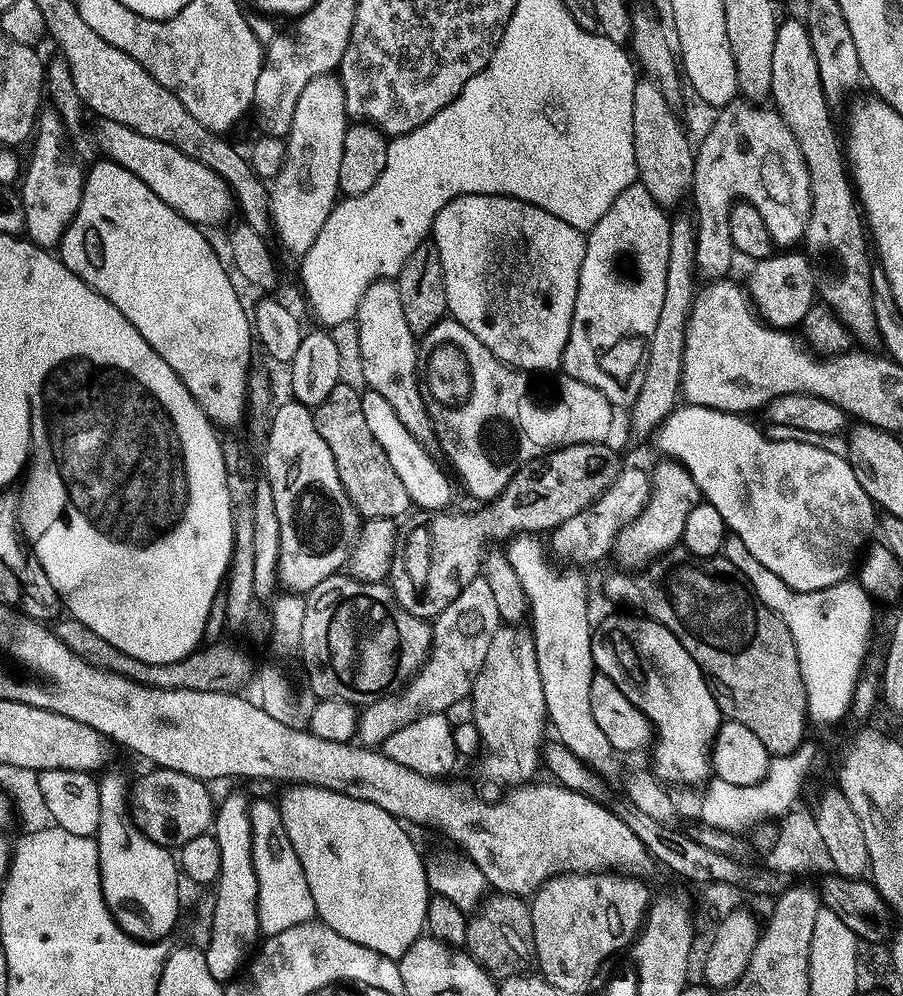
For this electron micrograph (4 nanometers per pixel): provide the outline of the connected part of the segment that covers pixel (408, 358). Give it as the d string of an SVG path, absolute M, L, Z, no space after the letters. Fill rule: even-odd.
M391 279L376 280L362 294L360 305L356 308L356 348L360 351L360 372L364 375L367 387L382 394L390 402L394 414L398 414L402 426L414 434L414 438L423 446L431 449L436 444L436 435L432 429L432 420L428 417L428 406L425 393L422 391L422 380L416 377L417 337L402 314L402 302L398 290Z

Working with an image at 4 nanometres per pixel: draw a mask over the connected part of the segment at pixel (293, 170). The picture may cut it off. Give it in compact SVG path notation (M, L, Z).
M329 74L314 78L302 90L294 106L294 118L284 146L284 161L271 177L269 214L274 237L295 258L303 258L314 246L318 230L338 203L338 166L342 162L344 133L350 127L350 117L344 108L344 95L339 79Z

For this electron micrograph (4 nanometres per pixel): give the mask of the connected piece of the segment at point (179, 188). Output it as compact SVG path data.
M101 118L95 122L96 148L101 152L99 155L130 170L130 174L142 178L142 182L146 182L146 186L150 186L150 190L154 190L154 194L158 194L158 198L166 202L166 206L182 214L182 218L204 230L216 228L219 224L227 225L233 219L231 216L232 212L234 216L237 211L237 202L231 189L222 177L217 176L214 170L207 168L203 162L187 157L169 143L146 138L119 122Z

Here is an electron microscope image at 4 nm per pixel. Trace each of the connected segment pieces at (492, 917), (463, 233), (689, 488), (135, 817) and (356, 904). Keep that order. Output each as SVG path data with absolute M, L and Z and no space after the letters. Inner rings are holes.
M503 894L489 895L475 909L474 915L469 919L466 930L464 939L466 951L493 978L522 976L531 969L528 967L533 967L536 964L532 909L521 897Z
M470 194L469 196L454 198L446 206L442 206L442 210L432 221L430 240L431 243L435 244L438 250L438 258L442 262L446 302L451 319L458 321L462 326L466 326L466 330L470 330L470 334L474 334L474 338L478 338L478 342L482 342L482 346L486 346L486 350L490 350L502 364L507 364L510 368L533 374L532 372L540 372L543 368L559 369L561 367L564 347L570 334L570 322L576 305L582 258L586 258L585 233L574 230L574 226L562 222L562 218L554 218L554 214L546 214L546 210L542 210L538 206L530 206L521 200L515 200L509 196Z
M661 459L656 469L651 469L652 493L644 509L616 536L612 543L611 555L616 555L618 563L624 570L644 570L649 567L651 560L659 558L663 552L679 545L684 538L686 516L694 506L701 503L700 487L688 471L677 464L675 460Z
M169 768L148 771L152 772L131 781L127 795L130 819L146 838L166 849L179 850L190 838L203 836L213 827L214 800L205 781Z
M312 784L291 785L286 790L281 800L278 800L282 826L286 826L286 834L294 846L294 854L298 854L298 862L302 862L302 870L306 874L306 882L310 886L310 894L314 898L319 923L330 926L330 930L342 934L342 938L350 938L350 942L358 942L358 946L366 946L370 950L374 950L379 956L383 956L385 961L399 961L400 956L406 954L408 947L420 939L425 931L424 919L430 899L426 860L425 857L420 857L415 842L408 837L407 830L409 831L409 829L388 811L382 810L381 807L374 806L373 803L366 802L364 799L350 798L349 795L338 794L337 791L326 790L324 787L314 787Z

